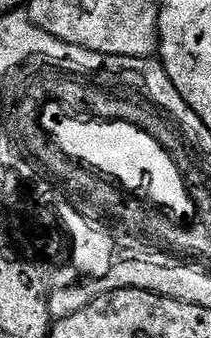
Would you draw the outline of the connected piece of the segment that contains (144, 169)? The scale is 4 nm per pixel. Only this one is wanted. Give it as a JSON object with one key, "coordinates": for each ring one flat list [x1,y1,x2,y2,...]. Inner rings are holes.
{"coordinates":[[50,105,44,113,44,125,50,129,50,133,56,133,62,147,64,147,64,171,66,175,71,172,70,155,74,155,80,171,82,161,94,163,96,167,116,175,122,179,128,187,142,185,142,179,150,179,150,189,156,201,164,203,178,215,192,215,192,205,188,203,188,197,182,189,180,177,174,167,180,167,180,159,166,159,164,153,142,133,130,127,112,127,112,145,106,145,106,125,78,125,76,121,64,119,64,111,58,105]]}

